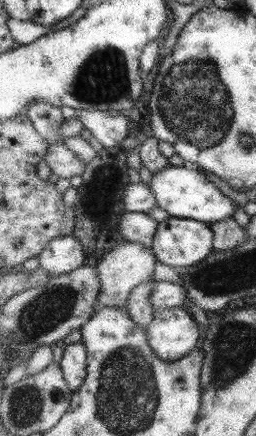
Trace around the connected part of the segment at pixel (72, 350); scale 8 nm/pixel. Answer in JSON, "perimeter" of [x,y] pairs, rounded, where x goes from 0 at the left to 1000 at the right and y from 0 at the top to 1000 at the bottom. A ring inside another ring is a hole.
{"perimeter":[[[328,782],[258,794],[234,835],[273,892],[281,892],[281,899],[305,901],[320,881],[336,874],[348,844],[344,800],[336,800]]]}

